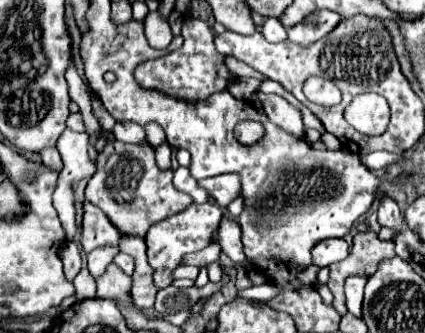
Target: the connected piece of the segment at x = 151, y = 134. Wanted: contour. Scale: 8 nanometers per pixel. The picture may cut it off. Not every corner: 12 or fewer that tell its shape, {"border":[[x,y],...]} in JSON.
{"border":[[156,123],[145,126],[146,136],[152,146],[166,144],[163,129]]}

